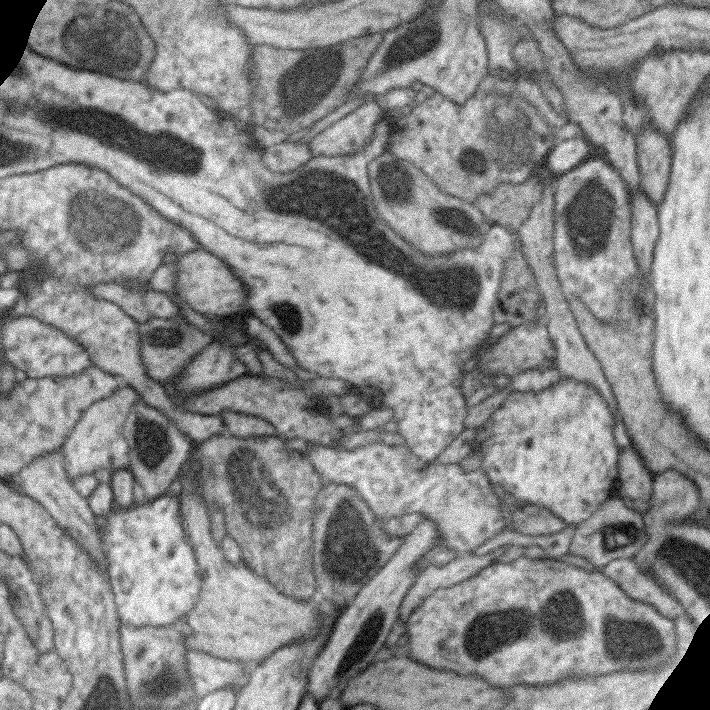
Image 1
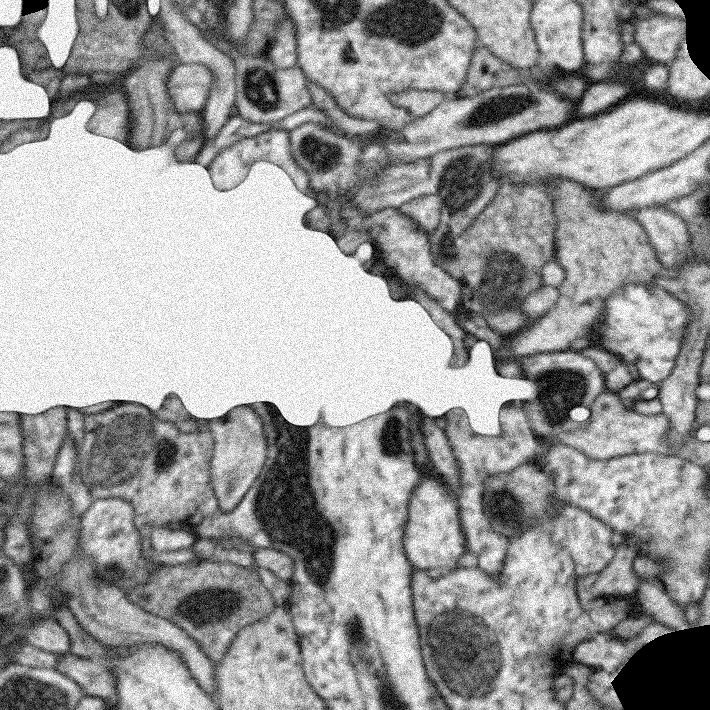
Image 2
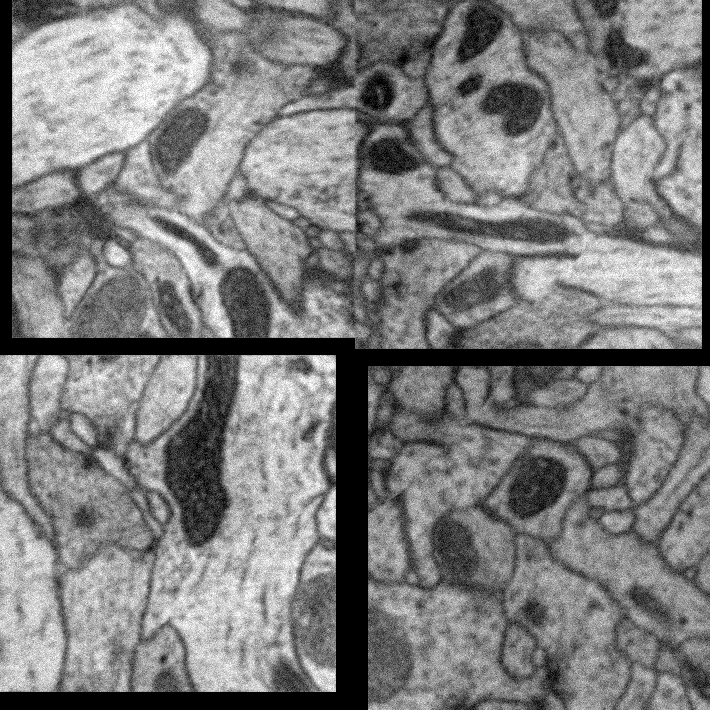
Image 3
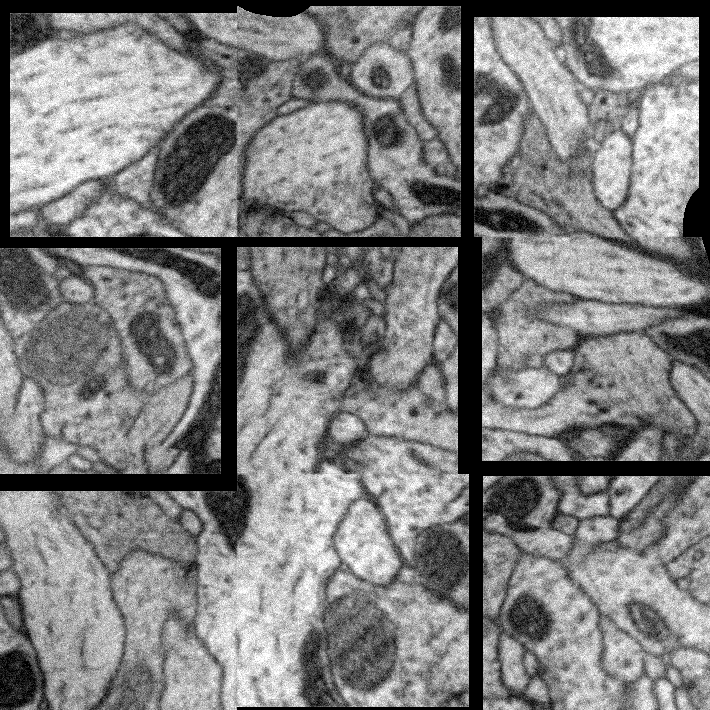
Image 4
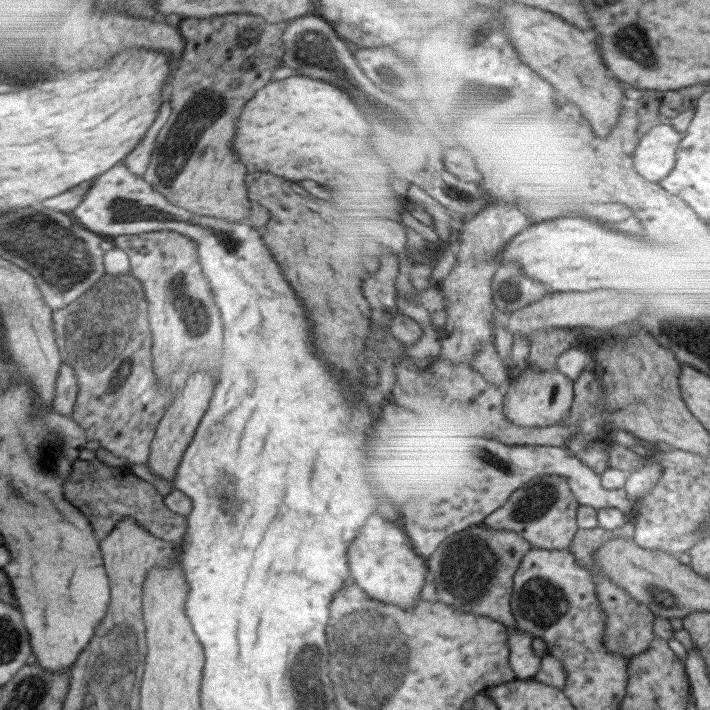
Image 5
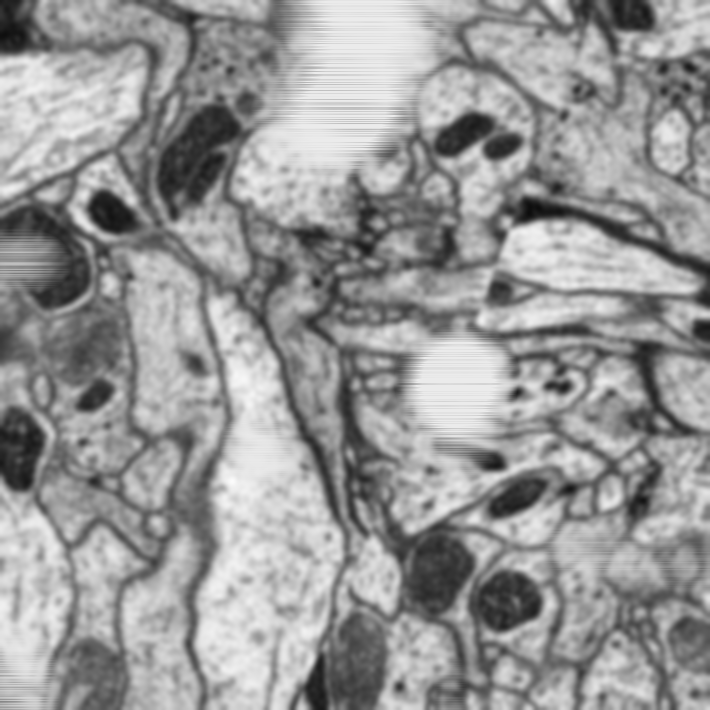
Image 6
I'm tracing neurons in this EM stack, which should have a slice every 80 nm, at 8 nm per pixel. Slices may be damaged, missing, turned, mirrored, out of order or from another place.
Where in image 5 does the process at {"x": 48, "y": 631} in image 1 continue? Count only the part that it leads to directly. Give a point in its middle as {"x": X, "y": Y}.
{"x": 708, "y": 557}

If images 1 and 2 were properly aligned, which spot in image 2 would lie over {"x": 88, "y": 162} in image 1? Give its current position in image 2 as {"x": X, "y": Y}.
{"x": 434, "y": 704}

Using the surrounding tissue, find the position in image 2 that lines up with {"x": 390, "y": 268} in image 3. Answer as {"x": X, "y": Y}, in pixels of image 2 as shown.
{"x": 383, "y": 257}

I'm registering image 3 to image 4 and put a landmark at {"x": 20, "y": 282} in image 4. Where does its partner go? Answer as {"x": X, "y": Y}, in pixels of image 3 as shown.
{"x": 74, "y": 248}

